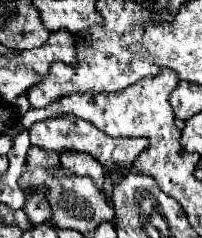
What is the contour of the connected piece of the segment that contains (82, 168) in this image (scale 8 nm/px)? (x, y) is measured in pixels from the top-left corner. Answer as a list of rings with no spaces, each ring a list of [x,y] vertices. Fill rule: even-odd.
[[[69,152],[69,154],[61,154],[59,158],[63,168],[71,168],[75,170],[75,174],[79,176],[89,176],[93,180],[97,180],[97,186],[103,186],[103,166],[95,160],[91,160],[91,156],[81,154],[81,152]]]

